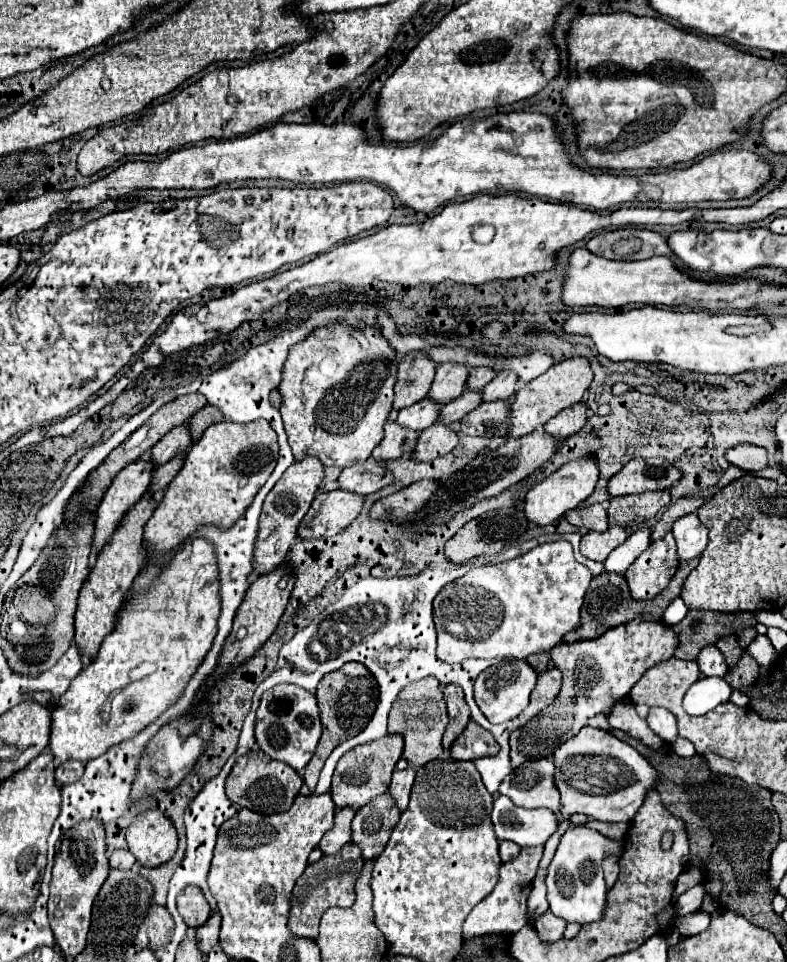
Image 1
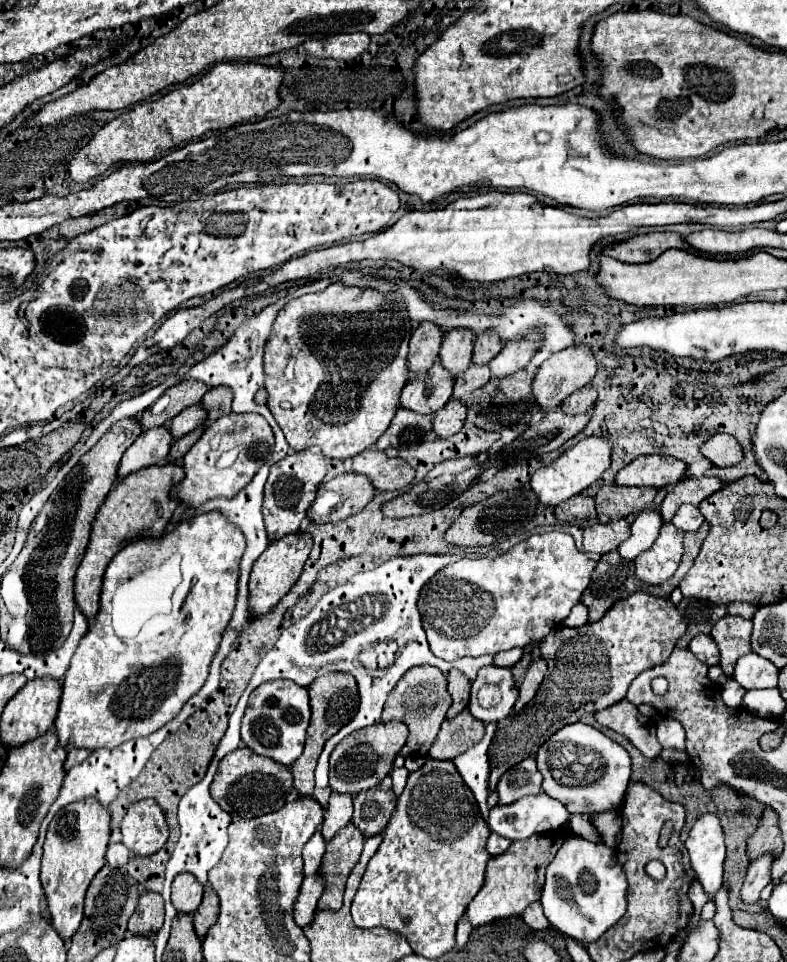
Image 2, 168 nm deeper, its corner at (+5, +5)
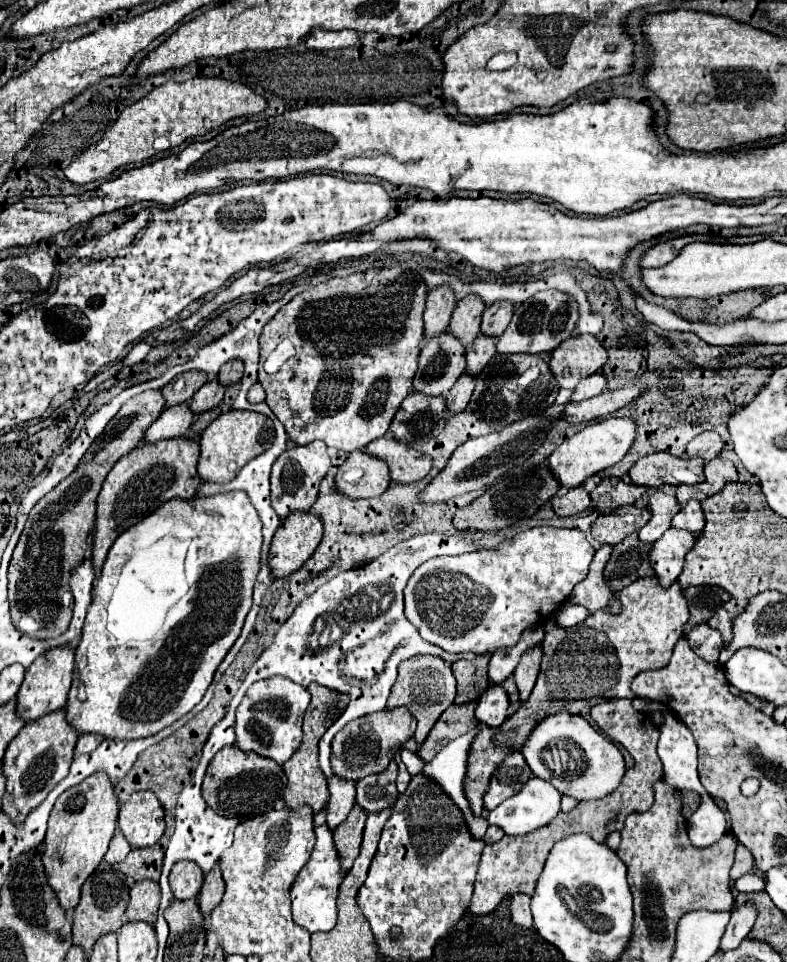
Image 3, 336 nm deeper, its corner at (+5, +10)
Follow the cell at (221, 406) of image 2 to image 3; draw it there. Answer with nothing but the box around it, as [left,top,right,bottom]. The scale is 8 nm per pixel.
[218,360,244,388]

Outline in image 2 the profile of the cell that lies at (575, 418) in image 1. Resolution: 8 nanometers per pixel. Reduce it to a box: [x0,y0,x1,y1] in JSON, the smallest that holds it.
[560,385,598,415]

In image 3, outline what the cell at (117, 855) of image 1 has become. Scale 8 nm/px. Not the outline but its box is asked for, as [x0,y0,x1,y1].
[104,834,132,864]

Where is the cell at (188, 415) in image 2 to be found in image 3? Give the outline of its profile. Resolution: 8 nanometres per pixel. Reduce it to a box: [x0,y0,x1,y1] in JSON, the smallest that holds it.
[190,380,224,414]

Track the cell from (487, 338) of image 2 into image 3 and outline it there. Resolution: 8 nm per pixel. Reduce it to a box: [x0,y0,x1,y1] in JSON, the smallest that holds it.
[482,302,514,338]

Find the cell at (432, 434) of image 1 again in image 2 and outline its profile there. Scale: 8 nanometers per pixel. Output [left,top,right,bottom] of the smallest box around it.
[434,399,466,439]

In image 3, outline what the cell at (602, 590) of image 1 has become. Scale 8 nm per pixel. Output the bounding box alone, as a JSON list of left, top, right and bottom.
[604,534,654,592]

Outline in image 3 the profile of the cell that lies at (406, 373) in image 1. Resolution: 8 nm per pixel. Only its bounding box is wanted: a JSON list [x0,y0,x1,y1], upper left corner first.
[424,286,456,338]

